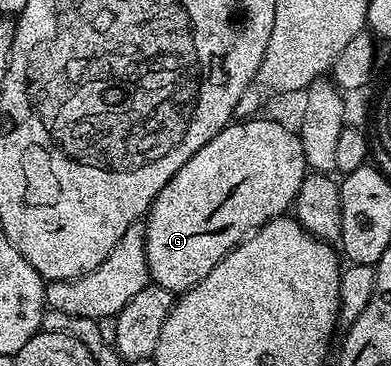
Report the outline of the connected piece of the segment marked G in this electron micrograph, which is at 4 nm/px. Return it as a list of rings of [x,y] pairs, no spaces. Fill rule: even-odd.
[[[265,116],[236,120],[210,139],[158,192],[146,215],[146,262],[149,279],[155,285],[179,296],[194,288],[235,246],[240,245],[253,230],[260,229],[272,218],[289,213],[298,196],[298,188],[306,173],[299,133]]]

